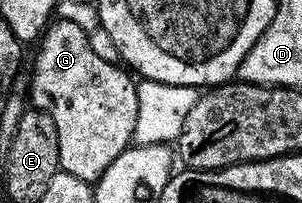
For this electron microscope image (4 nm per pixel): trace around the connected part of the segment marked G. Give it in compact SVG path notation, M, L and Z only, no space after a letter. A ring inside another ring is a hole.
M60 18L47 25L37 44L35 65L29 71L29 100L34 107L49 114L53 126L57 126L60 169L73 174L73 178L94 182L111 165L113 158L132 143L137 124L137 90L136 81L130 80L118 63L105 62L93 52L88 33L75 22Z

